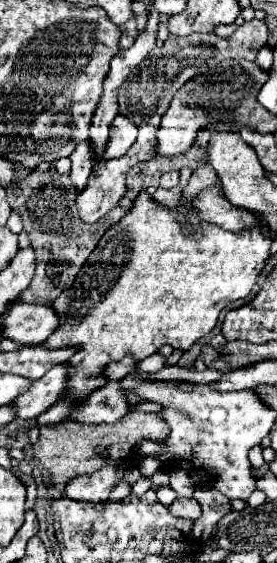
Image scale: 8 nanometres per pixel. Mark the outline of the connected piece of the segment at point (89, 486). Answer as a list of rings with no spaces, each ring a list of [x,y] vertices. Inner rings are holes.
[[[106,458],[106,464],[96,470],[90,476],[78,476],[68,480],[64,486],[64,494],[78,502],[90,502],[90,504],[102,504],[110,498],[110,492],[114,490],[116,482],[124,476],[124,466],[118,460]]]

